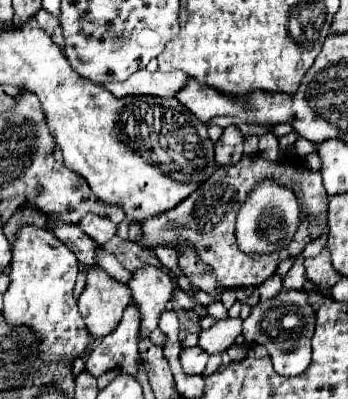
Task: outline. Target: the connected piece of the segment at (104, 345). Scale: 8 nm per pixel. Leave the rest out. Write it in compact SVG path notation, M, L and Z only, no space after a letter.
M131 302L125 308L117 328L109 332L109 336L103 336L99 344L95 344L93 352L85 360L85 370L95 378L115 366L121 366L125 374L135 374L139 362L139 322L139 308L135 302Z

